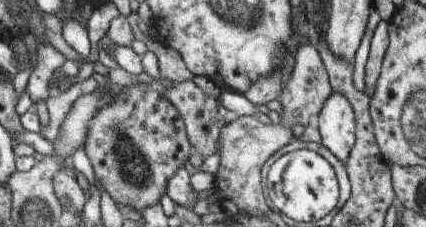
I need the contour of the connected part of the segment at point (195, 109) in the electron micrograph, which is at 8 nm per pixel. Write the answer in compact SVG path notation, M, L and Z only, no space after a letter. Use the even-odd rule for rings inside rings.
M194 79L182 81L182 83L172 83L172 87L162 87L164 97L170 101L186 127L188 143L192 146L193 153L199 155L202 160L214 155L217 151L217 142L221 129L226 124L226 108L220 103L220 97L213 97L205 94L195 83Z

